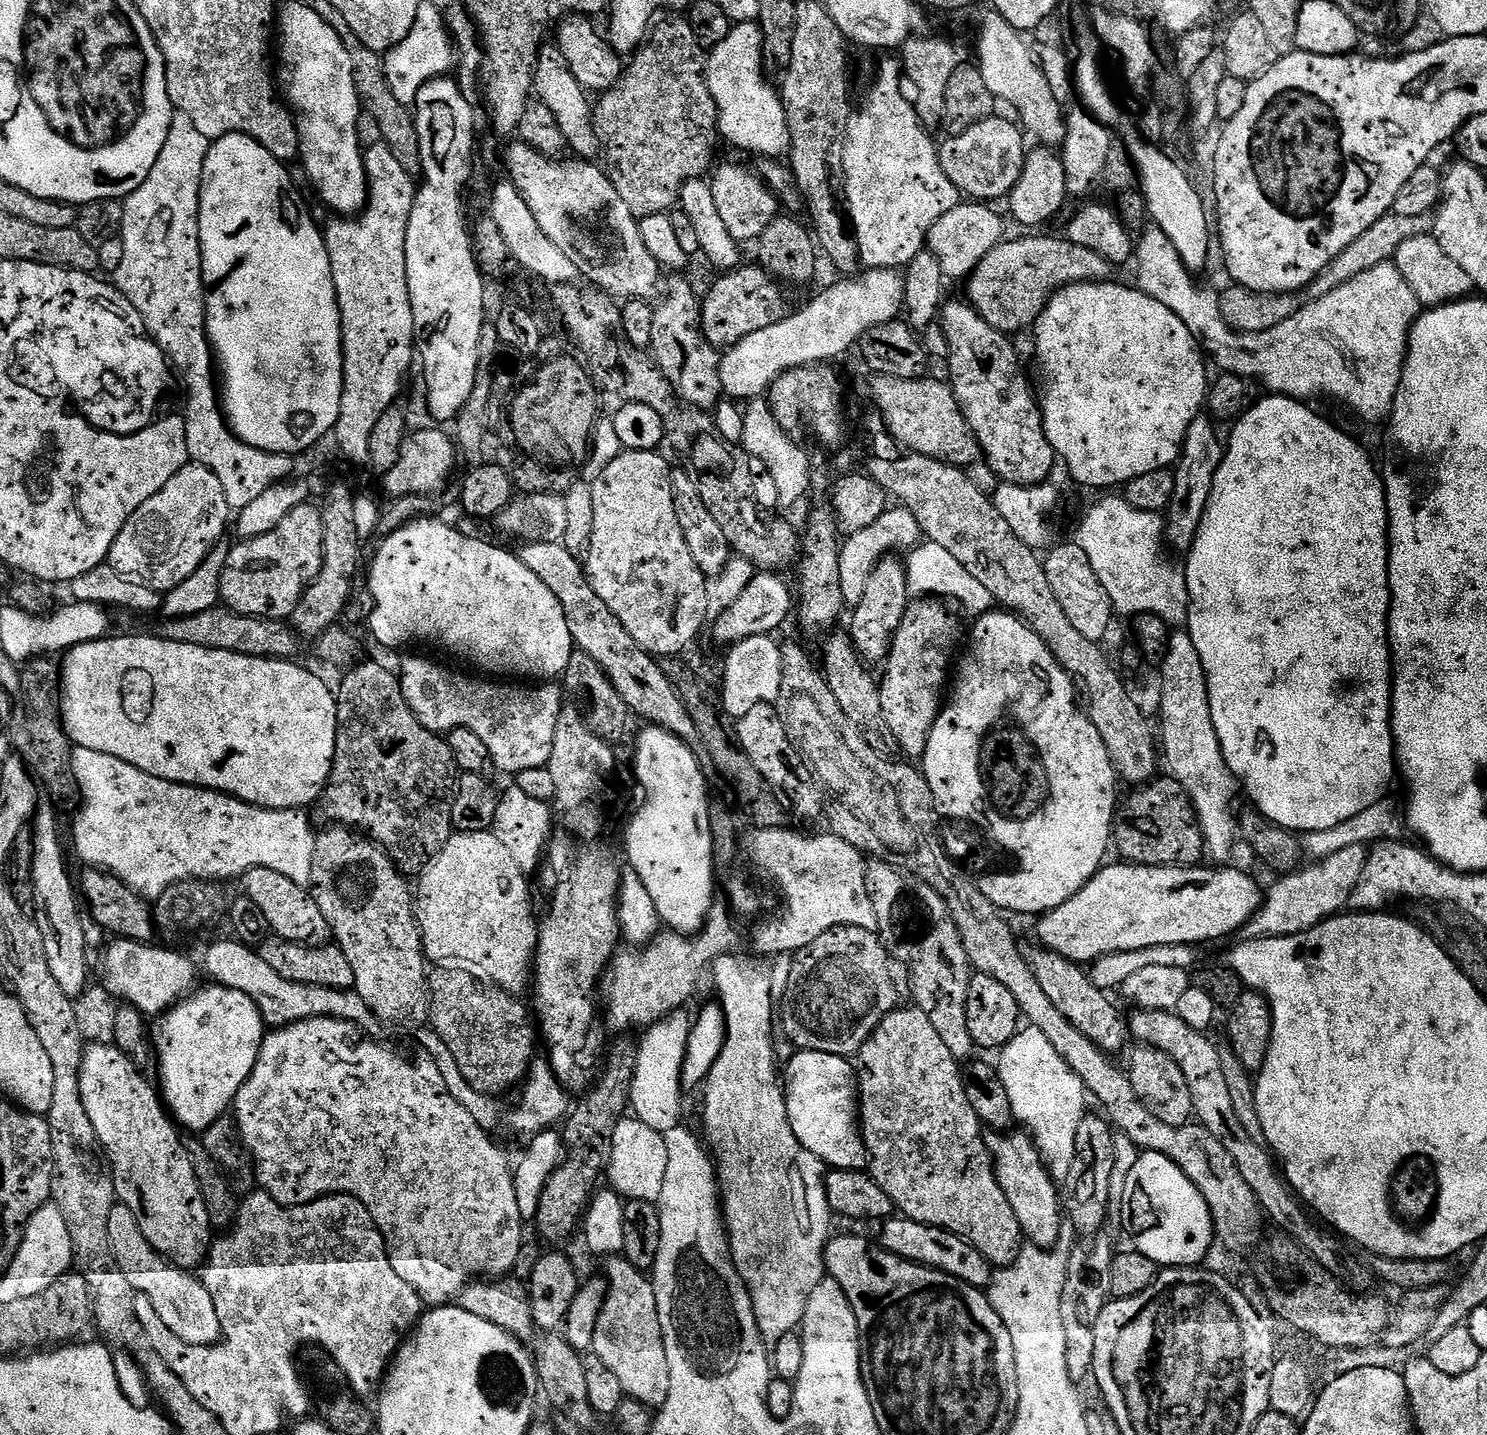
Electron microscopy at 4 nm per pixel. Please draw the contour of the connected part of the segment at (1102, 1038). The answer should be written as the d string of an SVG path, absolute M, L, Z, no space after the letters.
M1025 947L1023 954L1050 1002L1054 1002L1054 1006L1058 1006L1058 1010L1066 1014L1068 1021L1078 1026L1078 1030L1082 1030L1082 1034L1086 1034L1088 1040L1093 1040L1105 1054L1120 1052L1124 1047L1127 1049L1130 1044L1130 1024L1126 1016L1112 1005L1112 1000L1108 997L1111 995L1105 989L1094 986L1091 975L1081 965L1067 960L1062 954L1051 952L1049 948L1035 947Z

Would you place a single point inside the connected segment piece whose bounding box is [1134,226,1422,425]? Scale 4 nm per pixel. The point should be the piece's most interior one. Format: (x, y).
(1350, 344)

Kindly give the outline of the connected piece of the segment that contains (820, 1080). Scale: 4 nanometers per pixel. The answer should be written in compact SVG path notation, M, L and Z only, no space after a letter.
M818 1052L796 1054L788 1064L786 1072L786 1095L788 1098L788 1117L790 1126L798 1138L806 1146L806 1150L814 1153L819 1160L833 1169L846 1168L860 1170L867 1165L868 1150L862 1143L862 1136L854 1127L854 1068L843 1056L825 1056Z

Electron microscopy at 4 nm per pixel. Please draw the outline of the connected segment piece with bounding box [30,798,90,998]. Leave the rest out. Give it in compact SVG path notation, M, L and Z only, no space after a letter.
M41 799L36 805L36 815L30 825L32 836L32 891L34 893L34 919L42 930L42 942L46 946L46 958L50 962L50 974L67 996L81 997L90 987L88 981L88 952L90 945L84 933L85 917L80 916L82 904L78 899L78 888L74 876L68 873L64 861L64 844L60 841L60 824L56 821L57 805L51 799Z

